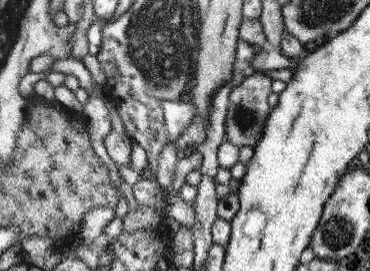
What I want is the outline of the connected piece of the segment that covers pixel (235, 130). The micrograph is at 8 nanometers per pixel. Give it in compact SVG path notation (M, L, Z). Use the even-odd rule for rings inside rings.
M256 72L247 76L241 84L230 94L230 103L226 114L226 141L233 143L237 148L243 146L254 147L263 137L267 124L268 114L272 108L267 103L267 96L272 92L273 79L265 73Z

